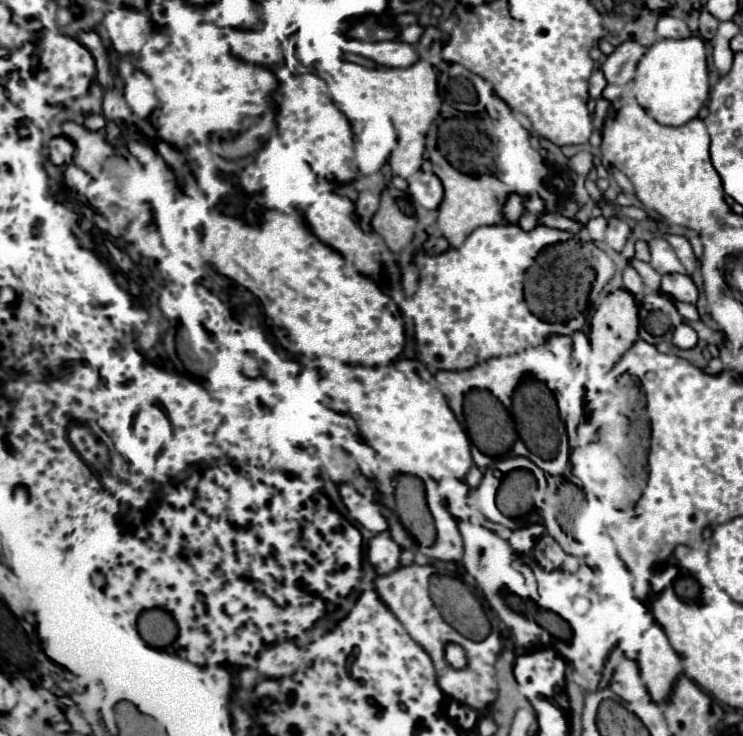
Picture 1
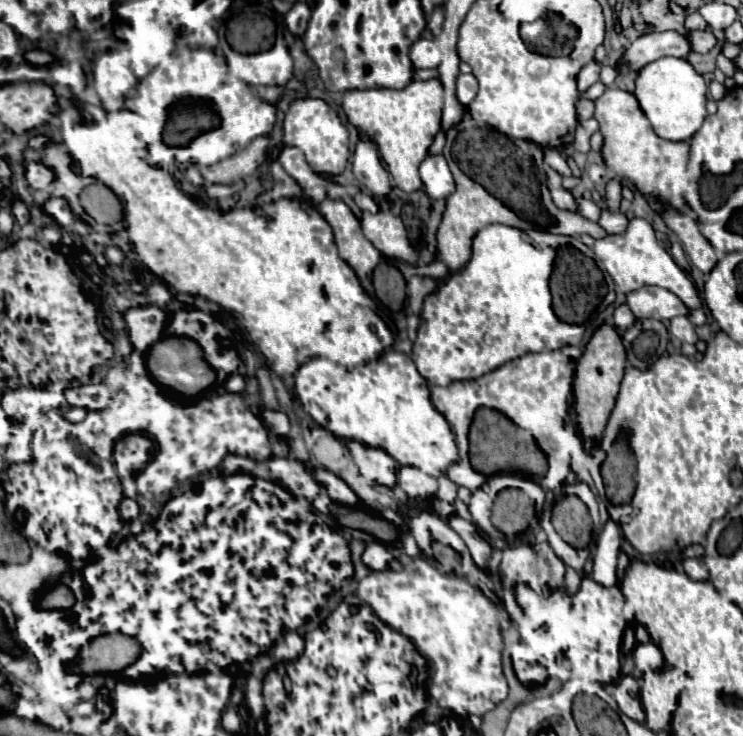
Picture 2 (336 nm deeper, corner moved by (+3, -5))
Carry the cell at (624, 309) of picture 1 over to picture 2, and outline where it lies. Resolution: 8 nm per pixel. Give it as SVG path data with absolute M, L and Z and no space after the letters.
M601 324L587 342L585 352L577 364L575 388L573 388L573 410L577 414L575 418L587 448L591 448L595 440L601 438L603 434L603 428L619 394L623 370L625 370L625 348L621 346L621 334L617 334L617 330L613 330L611 324Z

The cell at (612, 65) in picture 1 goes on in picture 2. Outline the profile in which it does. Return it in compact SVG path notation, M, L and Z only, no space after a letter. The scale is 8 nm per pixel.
M649 32L639 36L623 54L619 62L619 72L639 72L645 64L663 58L663 56L675 56L675 58L687 58L691 52L689 42L679 32Z

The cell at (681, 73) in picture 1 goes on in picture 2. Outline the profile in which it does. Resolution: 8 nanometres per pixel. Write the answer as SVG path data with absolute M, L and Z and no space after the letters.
M665 56L649 62L649 66L639 70L633 94L639 100L641 110L649 118L655 134L671 142L689 140L701 128L707 116L707 84L703 76L697 74L697 70L685 58Z

